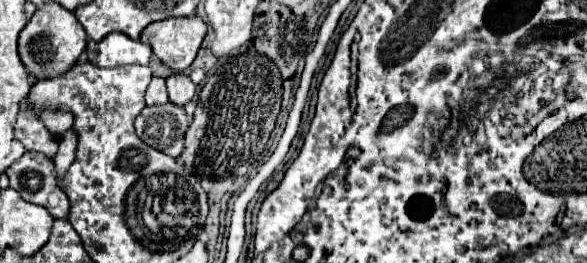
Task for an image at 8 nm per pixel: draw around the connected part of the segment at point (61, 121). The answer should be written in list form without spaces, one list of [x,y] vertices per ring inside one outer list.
[[[42,112],[40,116],[44,120],[44,124],[48,126],[48,130],[54,134],[54,136],[62,136],[66,130],[72,128],[74,124],[74,116],[66,114],[66,112]]]

